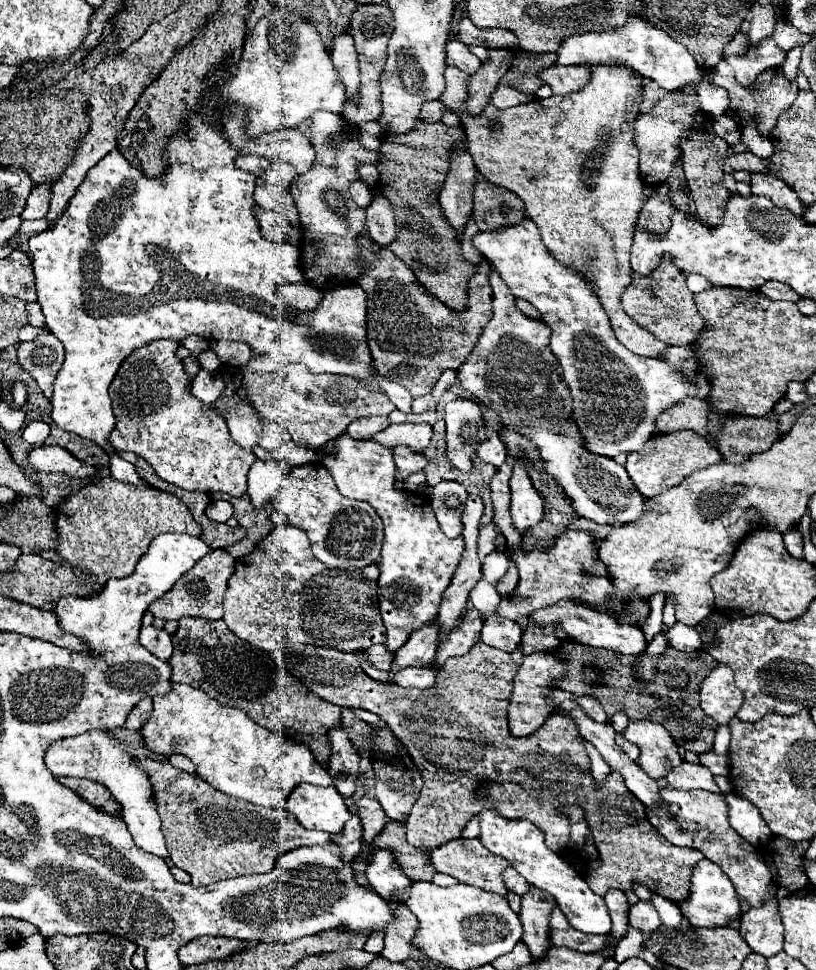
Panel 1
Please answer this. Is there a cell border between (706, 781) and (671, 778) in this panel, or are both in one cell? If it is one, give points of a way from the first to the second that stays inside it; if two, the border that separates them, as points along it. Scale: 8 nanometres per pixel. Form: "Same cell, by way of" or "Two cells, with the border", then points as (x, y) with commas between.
Same cell, by way of (704, 782)

